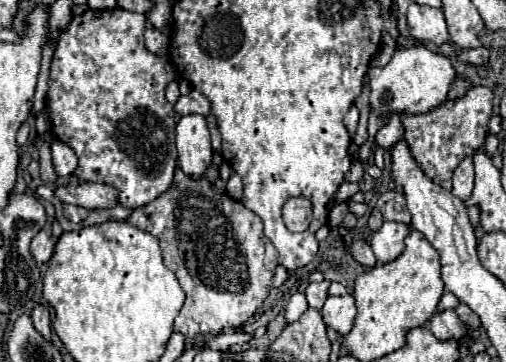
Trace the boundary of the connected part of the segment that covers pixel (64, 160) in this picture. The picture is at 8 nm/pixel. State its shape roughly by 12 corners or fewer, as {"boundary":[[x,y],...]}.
{"boundary":[[54,140],[52,162],[58,176],[70,176],[78,156]]}

